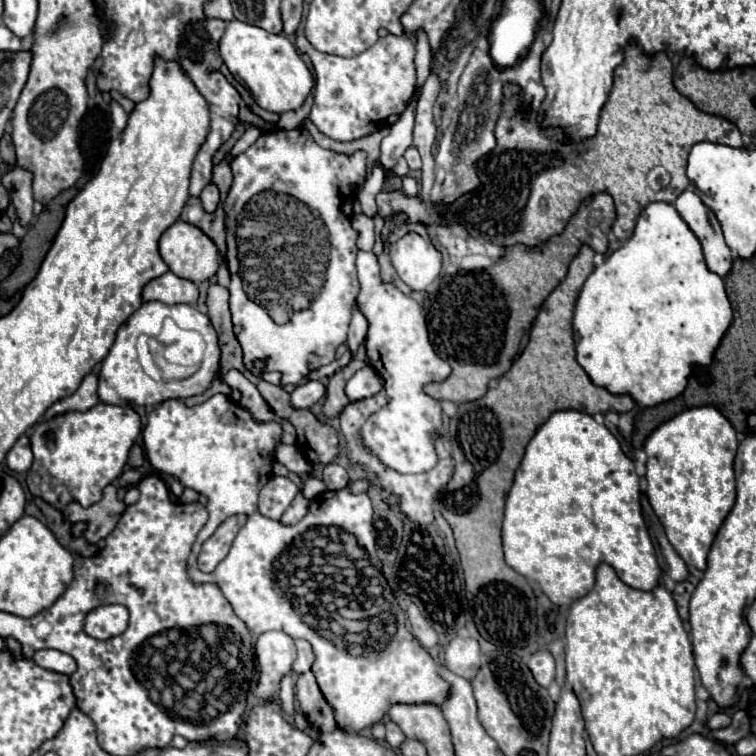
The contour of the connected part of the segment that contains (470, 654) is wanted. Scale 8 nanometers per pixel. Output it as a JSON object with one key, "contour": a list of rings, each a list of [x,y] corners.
{"contour":[[[453,637],[445,649],[445,665],[459,677],[473,679],[479,669],[481,649],[475,639]]]}

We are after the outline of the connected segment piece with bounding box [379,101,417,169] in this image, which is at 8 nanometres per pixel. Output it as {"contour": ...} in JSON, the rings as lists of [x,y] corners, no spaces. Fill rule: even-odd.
{"contour":[[[411,101],[405,113],[399,117],[395,125],[391,125],[391,133],[381,143],[381,163],[391,169],[395,161],[405,153],[405,149],[413,143],[413,127],[415,127],[415,109],[417,101]]]}

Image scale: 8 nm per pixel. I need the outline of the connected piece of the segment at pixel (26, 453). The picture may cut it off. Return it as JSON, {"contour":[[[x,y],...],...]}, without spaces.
{"contour":[[[23,435],[17,439],[13,449],[7,453],[7,465],[11,471],[25,473],[33,465],[33,451],[29,449],[29,437]]]}

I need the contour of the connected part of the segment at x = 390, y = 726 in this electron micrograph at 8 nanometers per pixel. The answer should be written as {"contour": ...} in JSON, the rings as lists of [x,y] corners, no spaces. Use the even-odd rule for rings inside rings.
{"contour":[[[387,721],[387,723],[385,723],[385,729],[387,729],[387,737],[385,737],[385,741],[387,741],[393,749],[399,747],[401,741],[405,739],[405,735],[401,733],[401,729],[399,729],[393,721]]]}

